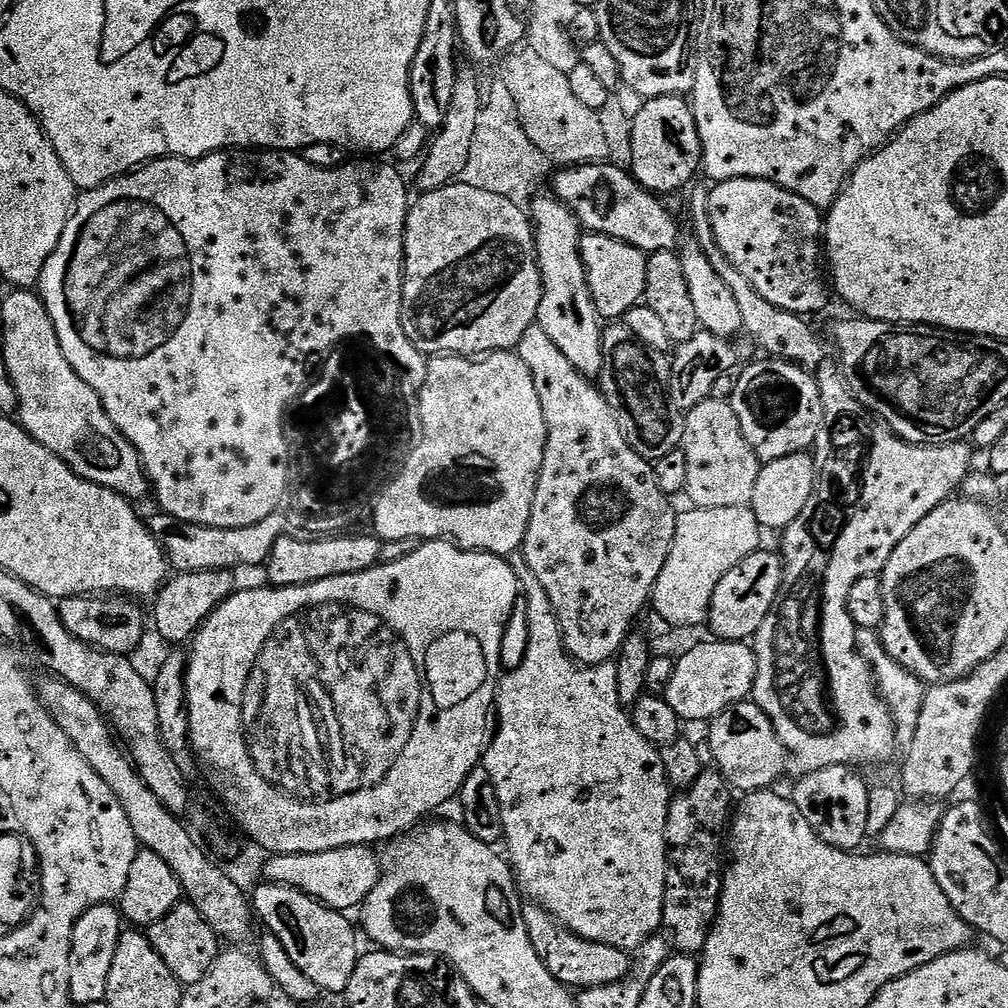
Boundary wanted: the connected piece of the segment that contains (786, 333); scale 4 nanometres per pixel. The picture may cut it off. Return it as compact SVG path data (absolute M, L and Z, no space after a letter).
M707 183L699 184L687 193L688 216L692 219L692 232L696 235L693 236L694 243L702 250L702 254L706 254L706 258L710 258L710 266L714 266L715 272L722 277L722 283L730 289L730 294L742 314L744 332L752 335L751 339L758 348L760 343L760 348L764 351L761 353L767 354L773 360L785 360L794 366L809 370L819 369L820 365L825 363L826 356L815 330L808 325L809 321L803 316L774 306L774 302L766 302L766 298L762 298L762 294L758 294L758 290L754 290L754 286L746 282L744 275L726 258L726 254L722 254L718 238L714 238L714 226L710 222L710 188Z

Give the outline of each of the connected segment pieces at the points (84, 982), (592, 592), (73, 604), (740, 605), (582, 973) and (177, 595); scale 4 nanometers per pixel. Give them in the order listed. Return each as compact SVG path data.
M97 902L88 908L72 926L70 946L70 994L73 1005L87 1006L90 1002L104 1002L106 982L110 982L110 966L114 966L114 950L122 931L122 913L115 903Z
M534 326L522 334L518 345L518 355L522 362L530 370L534 378L534 390L538 390L538 402L542 402L542 414L546 422L548 437L544 447L544 457L542 458L542 470L538 478L538 486L534 494L534 506L530 514L530 526L526 530L526 538L522 545L522 551L530 570L534 570L534 578L542 582L542 590L546 590L546 595L550 597L550 606L554 606L554 614L558 618L558 626L562 634L564 649L572 655L572 659L577 664L607 664L619 653L624 639L633 631L636 619L640 616L643 608L649 607L652 599L652 587L658 582L658 574L662 574L662 566L666 566L666 558L670 554L670 546L674 542L674 530L676 529L677 509L672 509L673 501L665 496L664 491L658 486L658 482L652 473L652 464L638 455L622 438L622 430L614 418L614 410L606 402L606 398L601 394L599 387L593 381L587 380L554 346L554 342L539 326Z
M104 594L95 596L67 596L65 600L59 601L60 617L62 626L74 634L82 642L86 642L91 648L101 648L104 652L113 652L119 656L128 656L144 640L144 620L146 624L146 612L139 608L137 601L132 598L125 598L123 595L116 594L109 598Z
M775 551L751 552L738 566L722 574L722 582L714 586L714 598L710 598L706 628L717 640L748 642L766 622L766 614L775 606L784 577L784 561Z
M524 904L524 921L526 934L530 934L530 942L534 946L534 954L542 958L546 970L554 974L558 983L569 990L601 988L607 984L617 984L630 974L630 956L623 948L612 948L609 944L595 944L592 940L584 940L576 936L561 924L557 924L544 909L537 904Z
M231 571L227 572L182 572L173 575L171 579L165 583L164 587L156 593L152 612L150 608L150 620L156 623L156 632L168 644L180 644L189 639L193 634L200 629L201 624L207 620L208 615L218 607L222 601L228 599L234 591L232 585Z

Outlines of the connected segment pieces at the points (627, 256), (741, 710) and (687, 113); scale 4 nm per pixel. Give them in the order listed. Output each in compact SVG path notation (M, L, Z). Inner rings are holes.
M600 232L581 235L580 257L588 275L590 294L596 303L596 310L605 321L622 318L643 301L646 286L648 256L642 250L626 242L618 242Z
M754 702L730 706L718 714L707 725L708 748L712 751L715 771L724 776L737 793L763 792L771 789L772 784L787 769L790 757L784 751L782 742L766 714Z
M654 96L641 104L632 120L632 177L646 191L657 194L687 189L702 168L700 135L691 103L684 96Z

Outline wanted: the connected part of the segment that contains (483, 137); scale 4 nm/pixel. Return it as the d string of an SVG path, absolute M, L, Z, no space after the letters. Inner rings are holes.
M496 80L494 82L489 92L487 89L478 118L476 118L477 125L472 141L472 149L470 149L470 158L468 158L464 169L456 180L457 183L462 185L477 187L478 190L489 191L492 194L499 194L502 198L509 199L518 209L529 211L534 196L534 192L531 192L532 186L536 180L542 179L545 175L546 178L551 173L554 165L552 160L546 154L543 154L542 150L526 136L525 130L517 118L517 106L514 104L514 98L511 97L510 90L507 89L504 81Z

